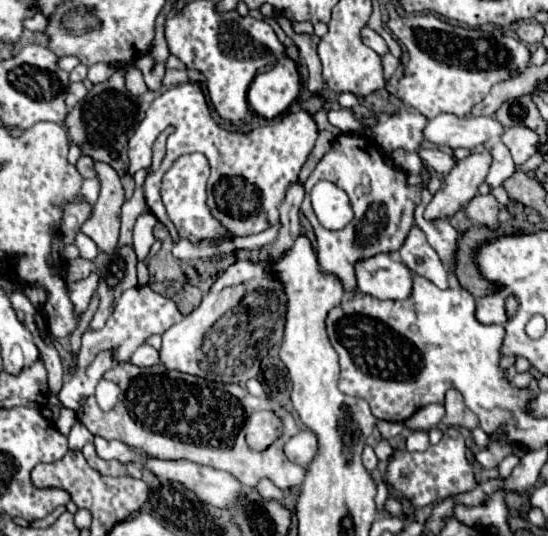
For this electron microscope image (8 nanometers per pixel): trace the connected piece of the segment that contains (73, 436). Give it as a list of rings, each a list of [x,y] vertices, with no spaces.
[[[76,422],[72,426],[72,432],[68,434],[68,447],[70,450],[81,451],[82,448],[89,442],[94,440],[94,435],[86,430],[86,426],[82,422]]]

